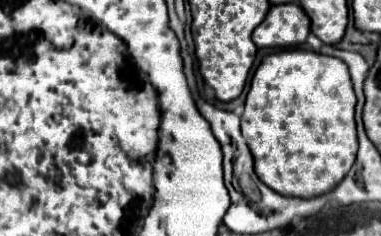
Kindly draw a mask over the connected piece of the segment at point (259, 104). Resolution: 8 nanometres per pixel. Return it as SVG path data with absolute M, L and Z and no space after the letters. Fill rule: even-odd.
M281 50L263 58L253 74L241 116L241 132L255 160L255 174L277 194L291 198L313 198L331 192L355 162L355 92L347 66L339 58L311 50Z

